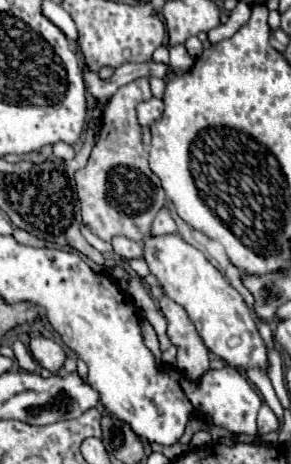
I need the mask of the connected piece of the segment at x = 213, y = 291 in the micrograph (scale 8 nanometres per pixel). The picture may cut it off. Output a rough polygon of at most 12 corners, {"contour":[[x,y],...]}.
{"contour":[[179,234],[145,260],[205,346],[241,372],[267,348],[241,294]]}

